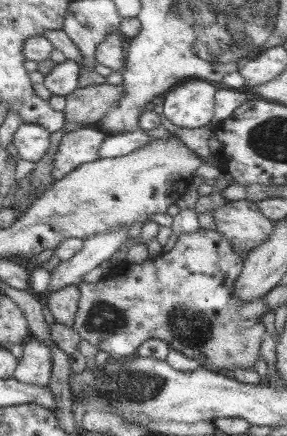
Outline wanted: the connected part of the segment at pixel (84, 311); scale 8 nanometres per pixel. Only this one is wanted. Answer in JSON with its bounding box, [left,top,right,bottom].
[72,227,269,371]

